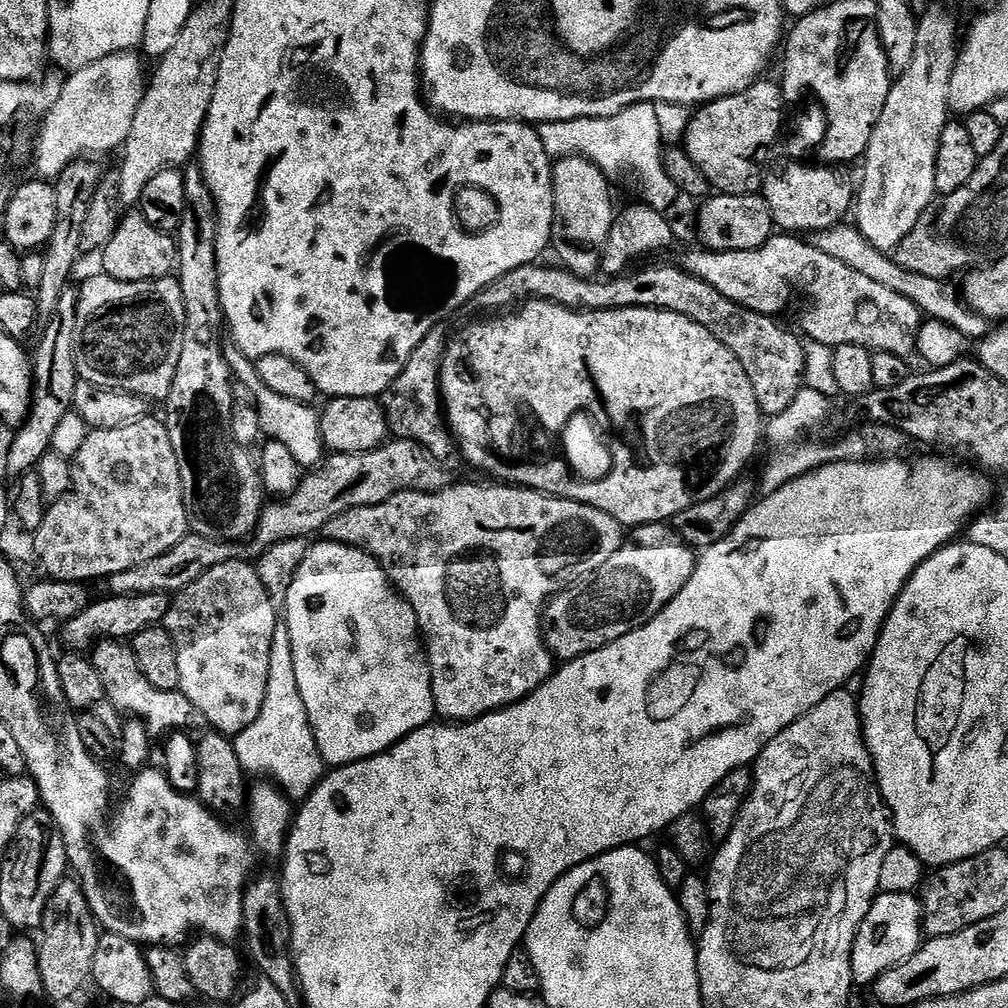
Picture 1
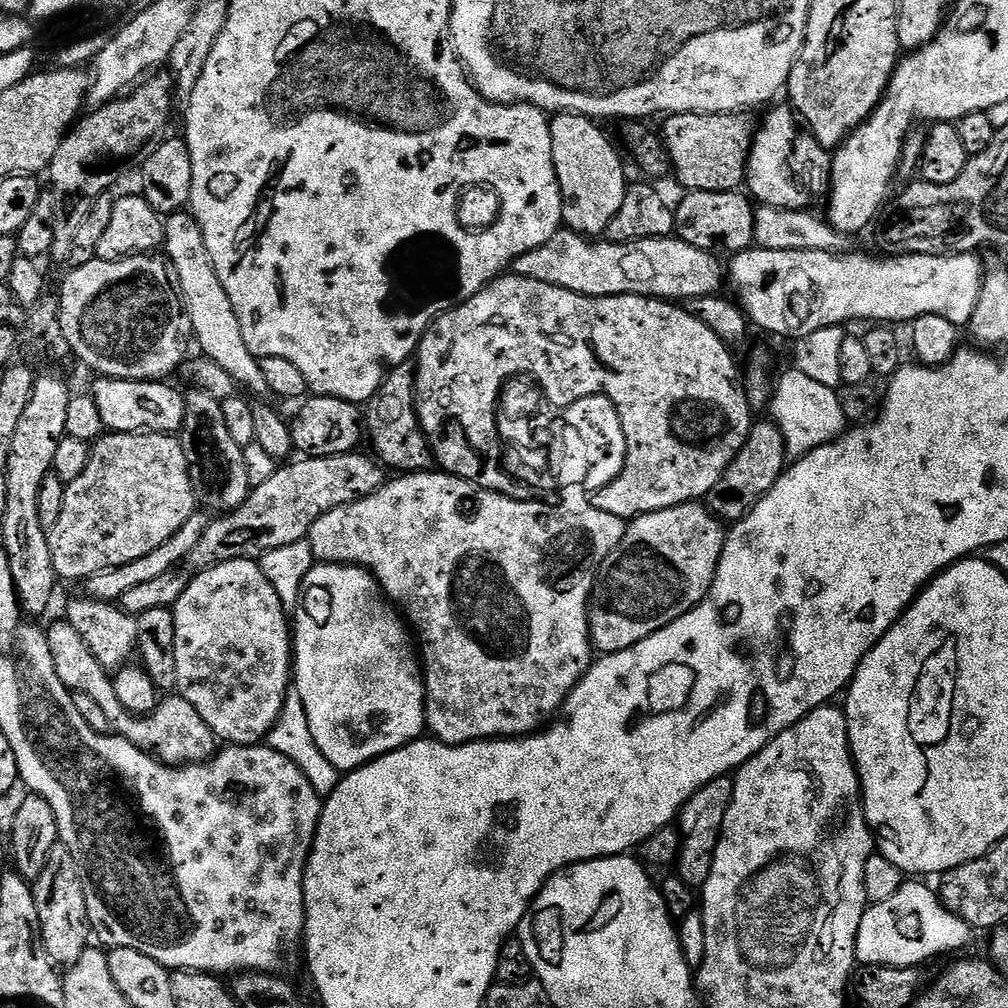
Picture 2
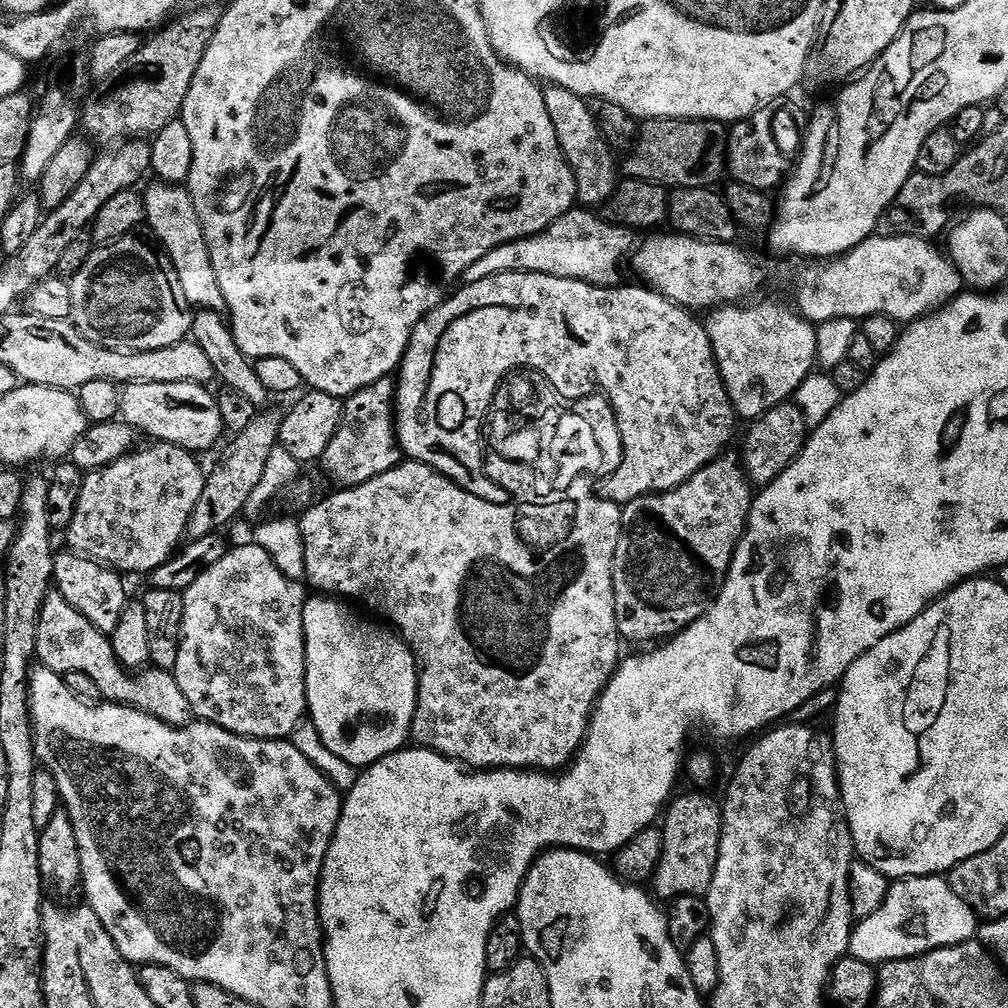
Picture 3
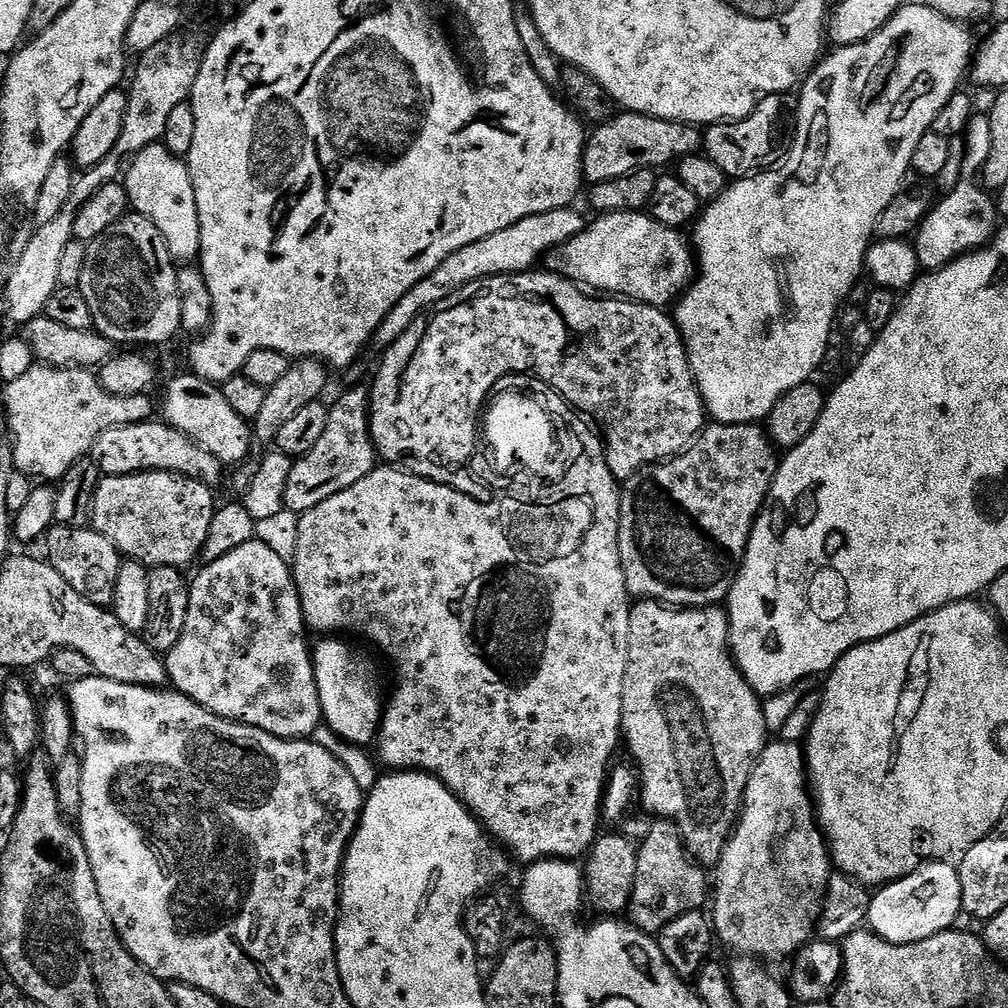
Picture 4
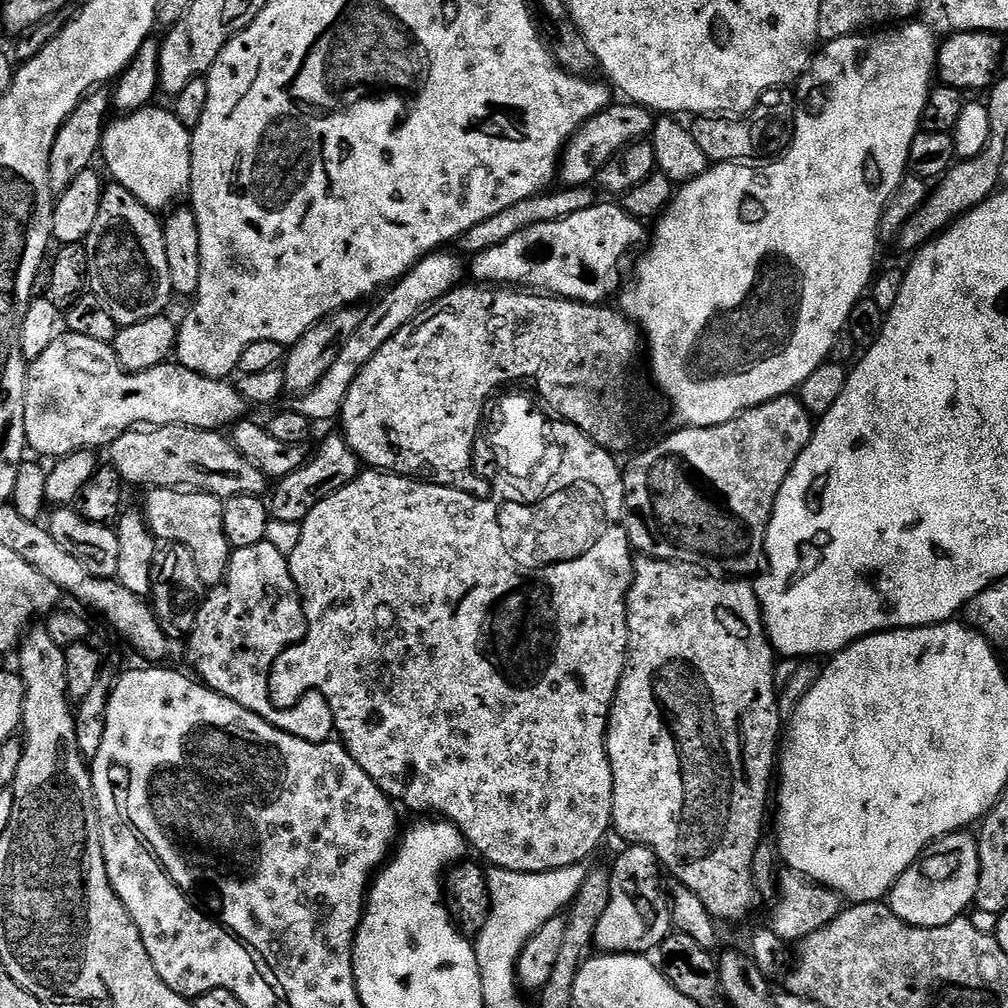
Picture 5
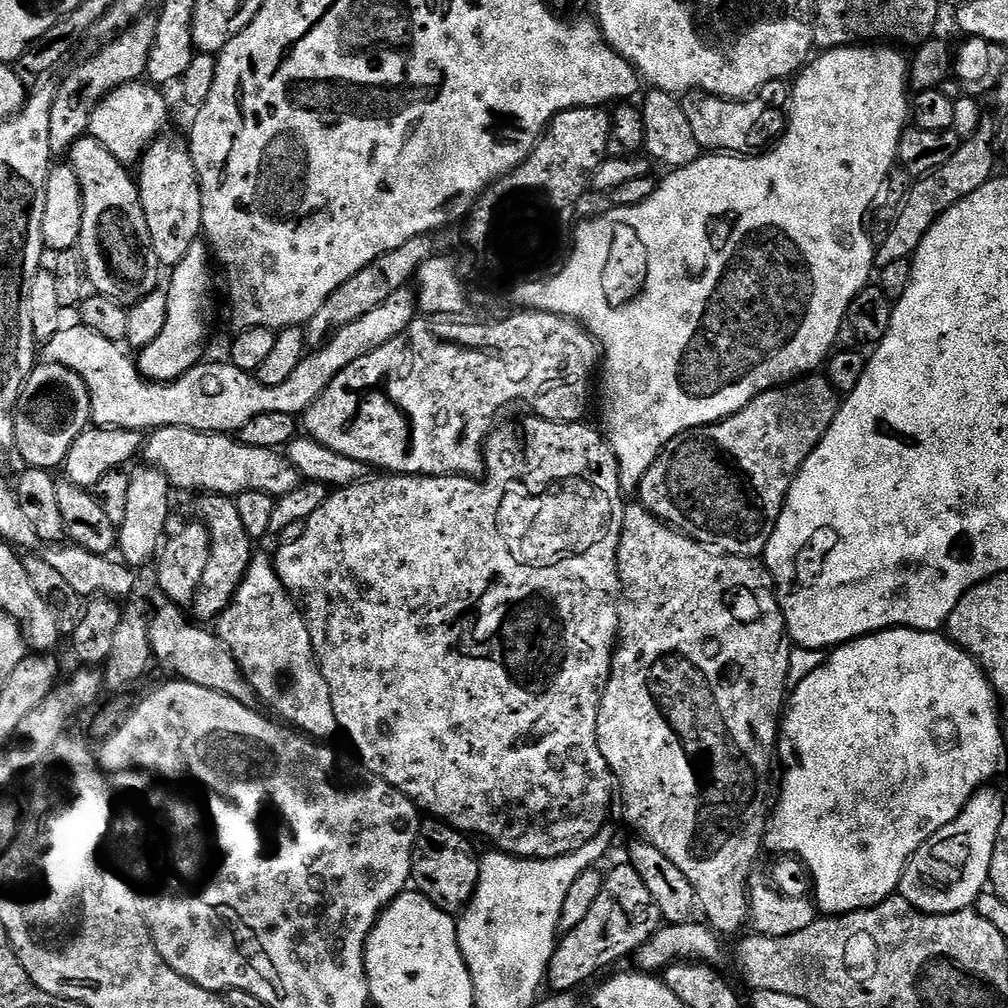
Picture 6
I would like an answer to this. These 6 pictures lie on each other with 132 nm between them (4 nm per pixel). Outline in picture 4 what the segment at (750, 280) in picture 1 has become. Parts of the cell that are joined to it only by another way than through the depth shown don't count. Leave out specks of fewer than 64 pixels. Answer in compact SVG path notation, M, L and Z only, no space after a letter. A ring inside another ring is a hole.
M575 207L559 208L558 210L546 210L542 214L534 214L530 218L522 218L522 222L514 222L514 226L506 226L506 230L498 230L498 234L490 234L490 238L482 238L482 242L470 242L470 246L462 246L462 250L454 250L434 274L422 278L410 294L403 296L386 314L382 326L378 326L374 337L375 347L387 350L419 316L423 316L429 308L436 307L438 302L450 298L450 294L458 294L462 286L470 286L470 282L485 280L491 276L512 276L516 272L531 272L536 264L545 259L548 253L558 246L568 244L572 238L582 234L586 227L586 219L580 212L575 212Z

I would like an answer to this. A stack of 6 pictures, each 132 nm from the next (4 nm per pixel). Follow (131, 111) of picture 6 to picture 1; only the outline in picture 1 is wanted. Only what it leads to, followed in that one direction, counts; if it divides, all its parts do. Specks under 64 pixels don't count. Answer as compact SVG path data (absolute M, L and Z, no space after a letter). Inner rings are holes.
M231 342L224 344L224 357L230 366L234 380L247 385L254 394L254 404L258 410L261 433L268 440L282 442L282 446L286 446L286 450L290 450L290 454L294 454L294 459L300 463L301 468L315 469L326 456L320 429L320 412L312 404L294 402L291 398L282 398L282 394L274 394L274 390L270 390L270 386L266 386L266 382L262 382L262 378L258 378L256 361L250 359L235 344Z

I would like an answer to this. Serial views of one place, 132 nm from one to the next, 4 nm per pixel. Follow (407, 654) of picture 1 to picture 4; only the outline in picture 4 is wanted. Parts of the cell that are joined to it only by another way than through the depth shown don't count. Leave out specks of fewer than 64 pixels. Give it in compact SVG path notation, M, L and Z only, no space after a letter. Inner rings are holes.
M324 638L320 645L315 645L312 652L312 664L316 668L316 681L320 705L324 711L323 723L329 724L338 735L352 744L368 744L377 739L384 713L386 696L380 693L380 676L376 673L376 664L368 656L363 656L356 648L351 648L344 638Z

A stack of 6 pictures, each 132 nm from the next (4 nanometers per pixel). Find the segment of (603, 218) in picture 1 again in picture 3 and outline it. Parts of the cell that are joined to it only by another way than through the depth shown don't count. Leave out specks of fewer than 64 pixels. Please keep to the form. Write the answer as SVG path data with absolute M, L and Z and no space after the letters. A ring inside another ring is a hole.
M547 83L543 89L543 102L546 103L546 110L549 111L550 120L558 135L561 155L566 157L575 176L577 201L583 207L601 207L611 200L613 193L616 192L618 164L617 161L615 164L615 155L598 130L591 105L583 97L557 84Z

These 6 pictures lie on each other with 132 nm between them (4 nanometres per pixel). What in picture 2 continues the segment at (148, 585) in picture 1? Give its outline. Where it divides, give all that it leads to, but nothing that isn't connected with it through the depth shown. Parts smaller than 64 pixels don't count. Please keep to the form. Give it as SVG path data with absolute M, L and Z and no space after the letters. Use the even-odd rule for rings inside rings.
M363 451L347 452L337 456L309 456L296 458L285 463L277 472L272 472L260 485L249 491L246 502L238 506L232 512L213 519L206 528L206 534L198 541L198 546L190 550L187 563L193 569L203 570L222 566L222 562L234 562L245 558L259 558L270 550L278 550L278 546L286 546L290 542L308 539L308 531L330 510L334 510L343 504L349 504L355 500L366 498L374 494L386 482L386 469L379 460L371 455L363 456Z

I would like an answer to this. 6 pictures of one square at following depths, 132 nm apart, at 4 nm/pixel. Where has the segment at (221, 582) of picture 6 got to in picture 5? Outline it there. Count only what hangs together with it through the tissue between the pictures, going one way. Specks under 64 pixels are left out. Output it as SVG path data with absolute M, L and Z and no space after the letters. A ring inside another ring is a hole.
M153 488L147 489L148 497L144 500L142 515L145 520L155 524L159 535L168 540L178 542L194 554L194 562L198 566L198 578L209 589L217 588L224 580L228 563L234 551L232 544L226 538L226 525L222 523L224 500L221 497L199 490L184 488Z

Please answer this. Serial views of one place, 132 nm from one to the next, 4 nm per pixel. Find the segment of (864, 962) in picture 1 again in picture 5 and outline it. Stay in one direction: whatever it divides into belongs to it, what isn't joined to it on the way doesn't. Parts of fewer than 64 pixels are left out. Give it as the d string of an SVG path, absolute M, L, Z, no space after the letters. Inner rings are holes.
M971 831L950 832L940 840L928 845L927 854L913 862L898 878L890 893L890 906L902 922L919 928L937 928L961 919L969 907L973 907L980 881L980 855L978 840Z

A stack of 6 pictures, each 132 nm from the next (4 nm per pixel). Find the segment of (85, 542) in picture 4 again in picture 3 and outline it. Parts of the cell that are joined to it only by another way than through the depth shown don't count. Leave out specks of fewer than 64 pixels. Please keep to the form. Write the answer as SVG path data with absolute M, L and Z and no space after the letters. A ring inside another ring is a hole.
M71 550L61 551L56 558L54 566L54 588L55 591L62 594L62 598L66 598L66 602L70 602L70 606L74 606L74 610L78 610L86 618L90 618L90 622L98 630L111 634L118 626L120 616L130 603L128 592L124 589L125 577L116 569L108 567L107 564L101 564L99 560L93 560L91 556L82 556L78 552Z

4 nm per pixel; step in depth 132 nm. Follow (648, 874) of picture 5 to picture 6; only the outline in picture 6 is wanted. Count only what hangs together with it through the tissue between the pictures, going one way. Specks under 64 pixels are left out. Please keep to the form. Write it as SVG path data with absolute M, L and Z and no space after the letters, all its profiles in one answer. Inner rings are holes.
M621 862L616 869L605 875L602 894L594 902L590 914L574 930L559 937L556 952L548 964L546 984L553 993L577 991L579 984L599 974L603 968L631 957L661 927L660 911L650 898L650 890L638 878L638 870Z

